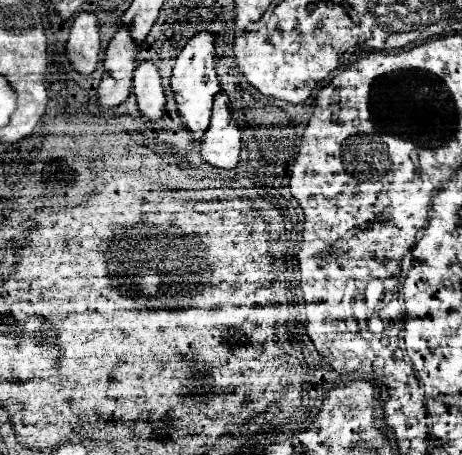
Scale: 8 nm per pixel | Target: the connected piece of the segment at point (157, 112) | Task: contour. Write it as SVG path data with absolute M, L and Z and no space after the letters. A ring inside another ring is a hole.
M144 60L134 70L134 96L138 110L150 120L156 122L166 110L166 94L162 88L162 76L154 62Z

